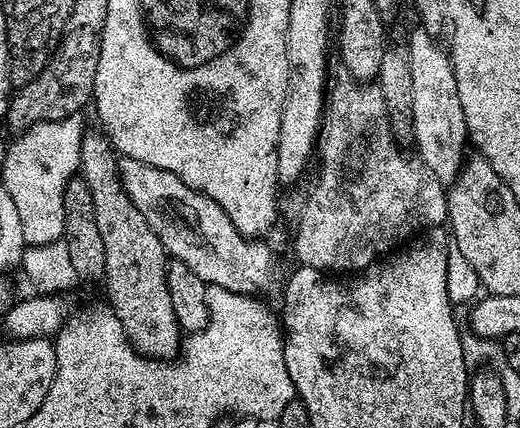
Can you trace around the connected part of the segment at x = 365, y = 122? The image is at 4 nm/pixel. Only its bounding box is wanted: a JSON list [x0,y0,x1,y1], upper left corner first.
[295,76,447,272]

